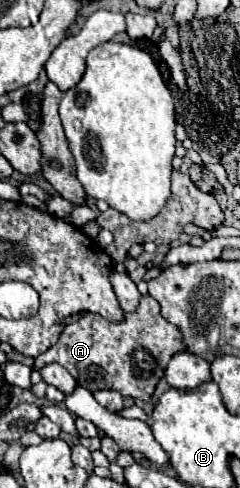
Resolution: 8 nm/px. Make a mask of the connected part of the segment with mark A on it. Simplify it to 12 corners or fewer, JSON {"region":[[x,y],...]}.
{"region":[[154,297],[86,313],[34,367],[148,401],[184,345]]}

